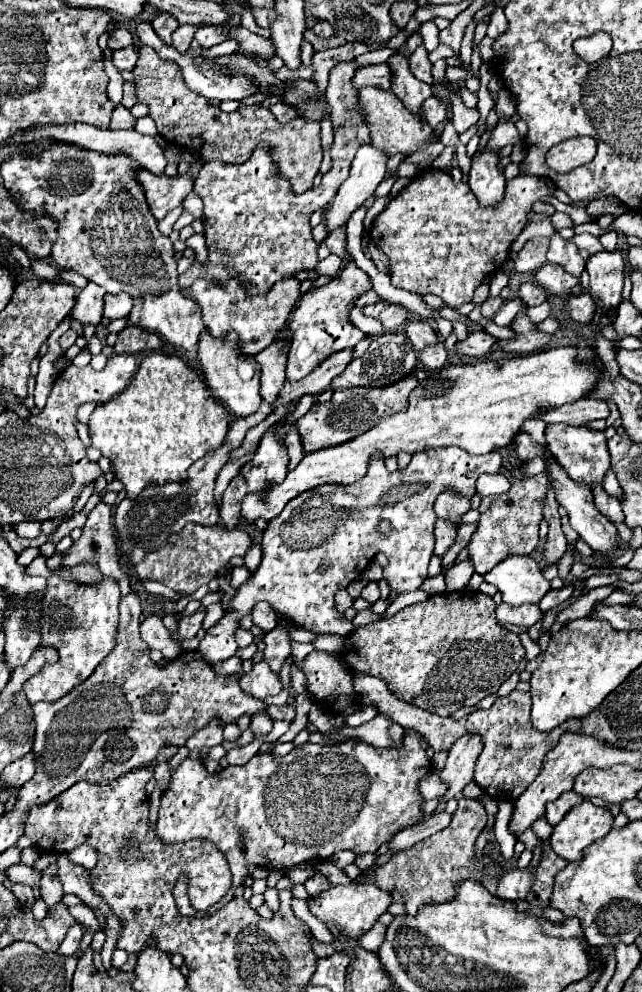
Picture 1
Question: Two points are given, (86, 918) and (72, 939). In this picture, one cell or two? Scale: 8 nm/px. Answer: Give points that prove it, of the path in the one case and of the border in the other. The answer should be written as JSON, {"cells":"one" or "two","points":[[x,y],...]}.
{"cells":"two","points":[[76,922],[80,923],[84,929],[84,935],[80,944],[78,956]]}

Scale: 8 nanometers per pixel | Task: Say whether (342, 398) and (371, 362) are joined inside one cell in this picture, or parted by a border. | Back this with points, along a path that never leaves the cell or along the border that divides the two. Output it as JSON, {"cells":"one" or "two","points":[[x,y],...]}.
{"cells":"two","points":[[333,390],[360,386],[380,387],[386,384],[393,384],[396,383],[396,380],[403,379],[408,372],[415,370]]}

